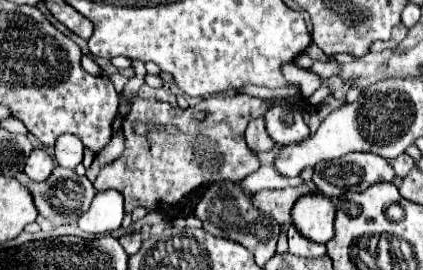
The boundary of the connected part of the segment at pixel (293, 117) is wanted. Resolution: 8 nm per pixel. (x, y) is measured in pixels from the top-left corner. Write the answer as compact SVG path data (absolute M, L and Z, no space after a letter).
M274 104L264 114L266 130L276 144L296 144L308 138L310 130L302 120L300 110L288 104Z

